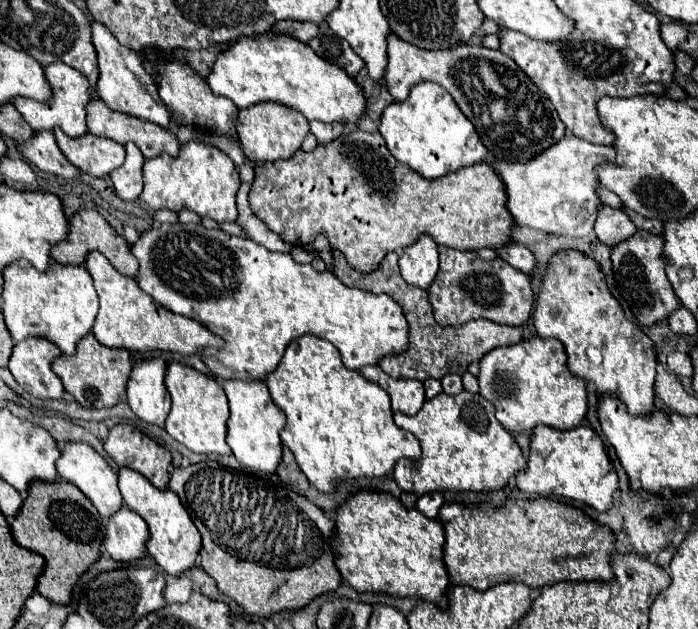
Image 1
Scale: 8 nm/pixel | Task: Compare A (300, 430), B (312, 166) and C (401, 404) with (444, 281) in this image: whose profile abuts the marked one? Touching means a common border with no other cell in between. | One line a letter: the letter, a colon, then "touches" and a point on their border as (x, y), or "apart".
A: apart
B: touches (457, 249)
C: apart

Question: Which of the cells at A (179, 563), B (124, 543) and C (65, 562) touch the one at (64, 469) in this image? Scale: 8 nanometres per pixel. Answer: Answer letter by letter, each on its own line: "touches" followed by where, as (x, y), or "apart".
A: touches (119, 488)
B: touches (115, 512)
C: touches (84, 496)

